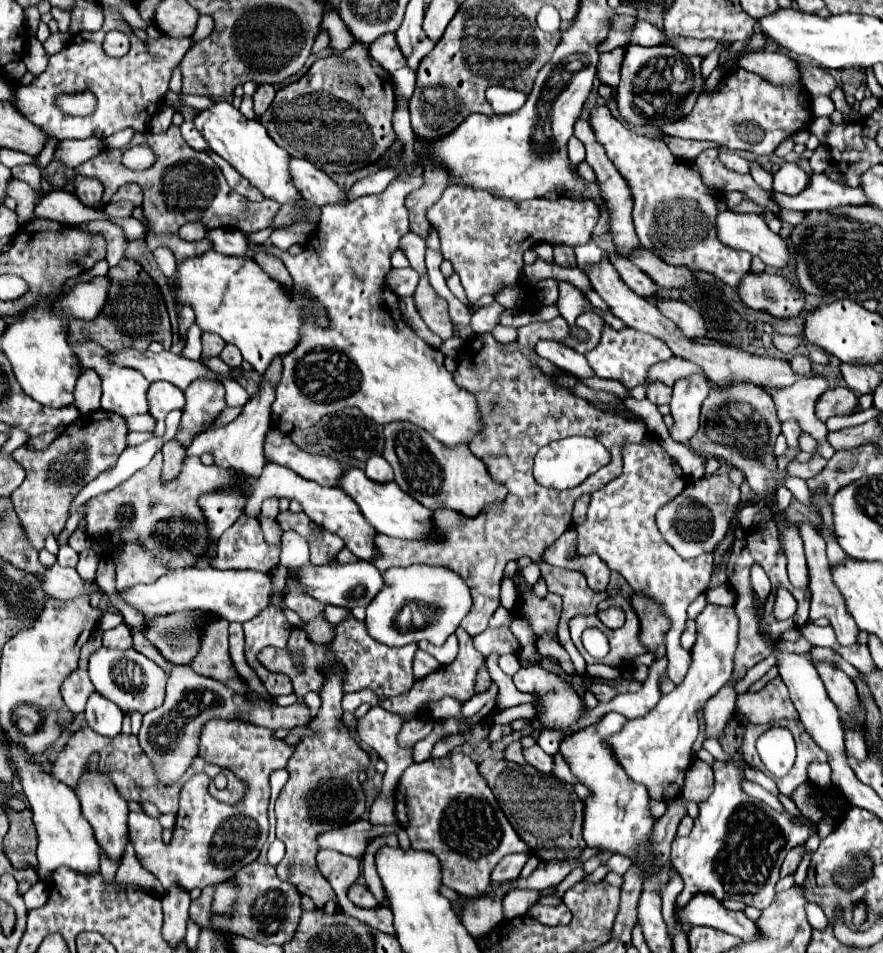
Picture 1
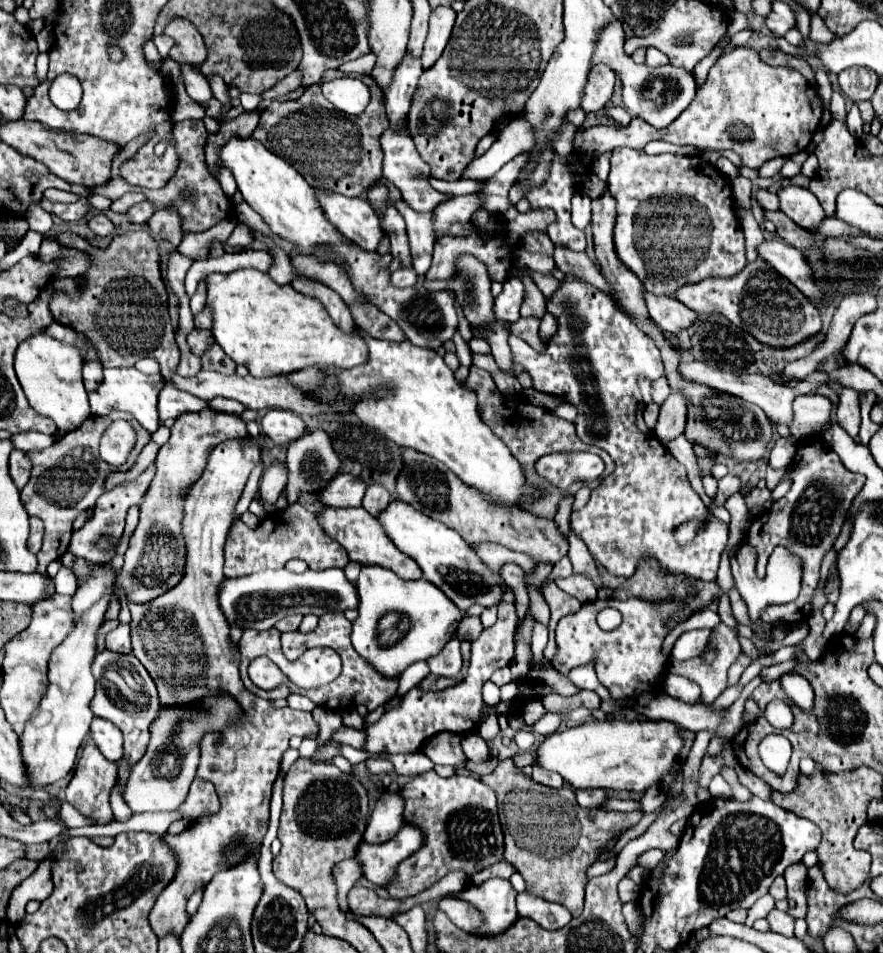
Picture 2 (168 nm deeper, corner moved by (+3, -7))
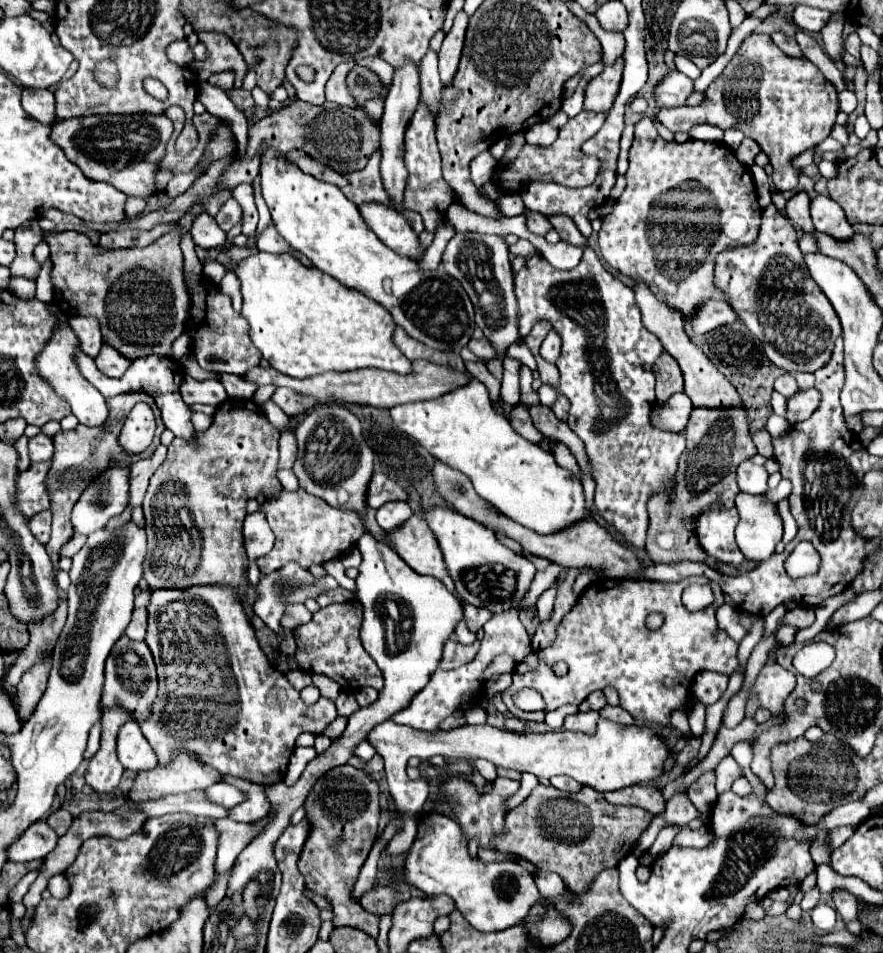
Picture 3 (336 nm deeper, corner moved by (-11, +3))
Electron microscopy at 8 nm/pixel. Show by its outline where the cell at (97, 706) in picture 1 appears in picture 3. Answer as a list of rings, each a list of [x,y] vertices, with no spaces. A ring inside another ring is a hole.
[[[130,721],[128,725],[122,725],[118,735],[118,759],[124,765],[124,769],[132,773],[150,771],[158,765],[156,753],[142,735],[136,721]]]

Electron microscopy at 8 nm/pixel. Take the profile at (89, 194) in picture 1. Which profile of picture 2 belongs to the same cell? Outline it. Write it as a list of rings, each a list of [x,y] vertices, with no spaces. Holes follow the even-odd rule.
[[[102,213],[90,217],[88,227],[90,227],[96,235],[114,235],[114,225],[112,225],[112,221],[110,221],[106,215],[102,215]]]

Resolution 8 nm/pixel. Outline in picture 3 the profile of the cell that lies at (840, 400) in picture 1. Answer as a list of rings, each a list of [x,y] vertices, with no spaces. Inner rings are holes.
[[[808,389],[808,391],[798,391],[796,395],[786,399],[786,419],[790,425],[800,423],[804,419],[808,419],[816,405],[820,403],[820,393],[816,393],[816,389]]]

